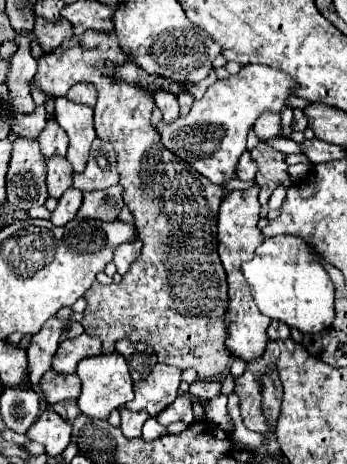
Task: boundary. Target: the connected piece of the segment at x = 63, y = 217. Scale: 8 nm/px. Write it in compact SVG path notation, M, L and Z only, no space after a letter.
M70 187L70 189L58 199L58 207L54 209L50 221L52 221L54 225L58 225L58 227L60 227L60 225L66 225L68 221L72 221L72 219L76 217L80 205L82 205L82 191Z

